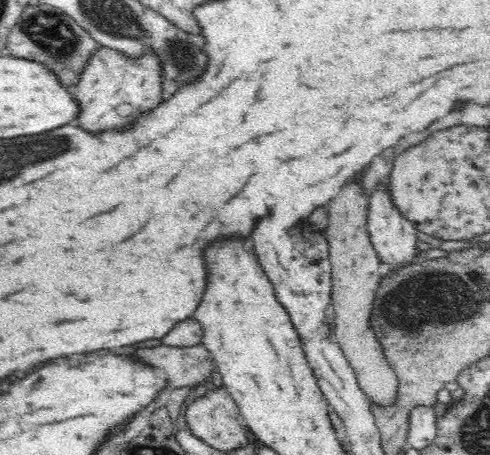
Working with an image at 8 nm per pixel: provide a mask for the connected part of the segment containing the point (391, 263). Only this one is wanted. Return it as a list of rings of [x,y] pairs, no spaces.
[[[386,184],[375,189],[370,195],[368,211],[368,228],[371,234],[371,241],[380,258],[385,263],[385,270],[394,270],[397,267],[409,265],[414,262],[419,255],[418,232],[415,225],[402,214],[399,207],[395,206],[394,201],[390,200],[387,193]]]

